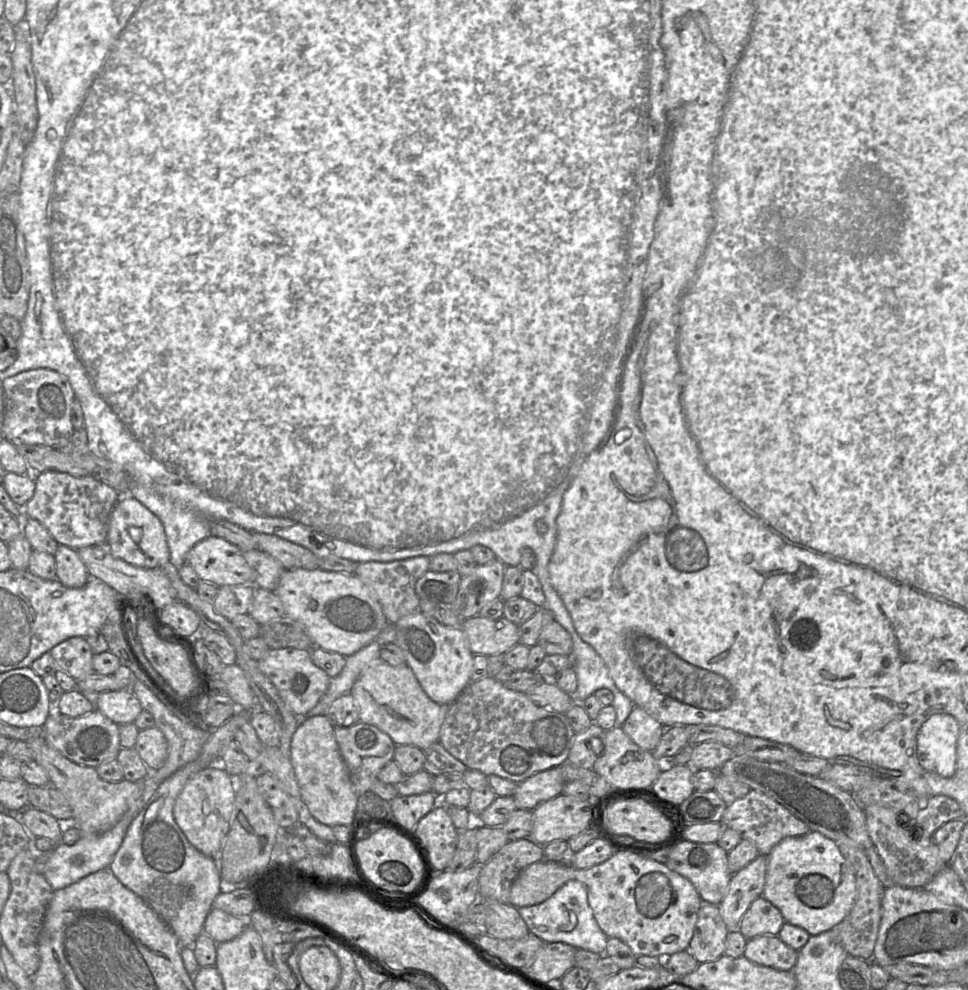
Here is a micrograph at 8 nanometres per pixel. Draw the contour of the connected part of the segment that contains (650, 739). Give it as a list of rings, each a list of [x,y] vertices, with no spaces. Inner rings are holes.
[[[635,706],[622,729],[640,748],[654,752],[665,727],[642,708]]]

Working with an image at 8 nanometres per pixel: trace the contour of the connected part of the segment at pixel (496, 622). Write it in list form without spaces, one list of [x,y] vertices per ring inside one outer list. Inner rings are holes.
[[[477,615],[462,621],[462,629],[474,655],[506,654],[520,643],[519,626],[504,617],[487,619]]]

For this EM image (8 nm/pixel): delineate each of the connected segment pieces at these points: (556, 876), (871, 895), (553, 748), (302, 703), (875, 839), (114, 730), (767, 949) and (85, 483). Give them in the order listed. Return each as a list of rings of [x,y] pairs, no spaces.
[[[547,859],[523,869],[512,883],[510,904],[516,908],[540,904],[569,880],[575,880],[576,869],[568,862]]]
[[[838,844],[838,848],[854,872],[857,896],[849,914],[832,928],[835,938],[849,955],[872,961],[882,915],[882,898],[885,887],[876,876],[865,850],[860,846]]]
[[[489,675],[470,682],[456,701],[449,705],[440,729],[439,742],[467,769],[480,771],[486,776],[496,775],[518,784],[538,772],[567,762],[575,734],[565,713],[537,706],[525,693],[508,689]]]
[[[295,648],[270,649],[258,662],[260,671],[265,674],[277,689],[287,707],[298,718],[305,718],[326,692],[330,677],[311,659],[311,651]]]
[[[870,805],[864,808],[867,831],[890,879],[895,885],[923,888],[946,865],[939,855],[937,845],[930,838],[922,838],[915,828],[900,825],[898,813],[890,808]]]
[[[50,701],[50,713],[43,727],[42,735],[49,745],[63,756],[82,766],[96,768],[104,761],[115,759],[120,750],[119,725],[94,709],[88,714],[69,717],[53,709]]]
[[[765,934],[748,939],[743,956],[758,965],[792,971],[798,951],[785,944],[779,935]]]
[[[45,471],[41,472],[35,481],[35,490],[33,497],[26,503],[25,506],[21,508],[23,509],[23,518],[32,518],[40,522],[49,531],[49,533],[52,535],[52,537],[56,540],[56,542],[59,545],[64,545],[74,550],[78,550],[83,547],[106,543],[110,514],[114,506],[116,505],[117,501],[120,499],[122,495],[127,495],[127,494],[119,494],[116,490],[104,484],[94,476],[87,475],[83,477],[76,477],[65,472]]]

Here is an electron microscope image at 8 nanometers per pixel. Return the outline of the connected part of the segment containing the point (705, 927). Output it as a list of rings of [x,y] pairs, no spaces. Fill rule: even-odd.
[[[702,901],[688,950],[698,963],[715,961],[725,954],[729,931],[719,906]]]

